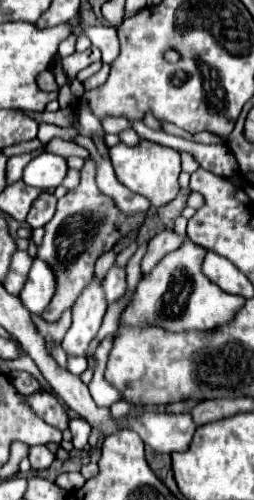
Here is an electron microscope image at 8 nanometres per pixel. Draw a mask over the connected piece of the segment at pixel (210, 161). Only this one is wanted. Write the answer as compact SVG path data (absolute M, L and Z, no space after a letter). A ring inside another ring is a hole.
M126 118L132 124L132 130L142 138L142 140L150 140L168 148L174 148L178 152L188 152L190 156L194 156L200 164L200 168L210 170L218 176L232 176L238 172L238 164L236 158L232 158L232 152L226 148L226 145L208 146L208 144L198 144L192 140L186 140L182 136L172 136L164 130L152 130L148 128L142 120L134 120L134 118Z

